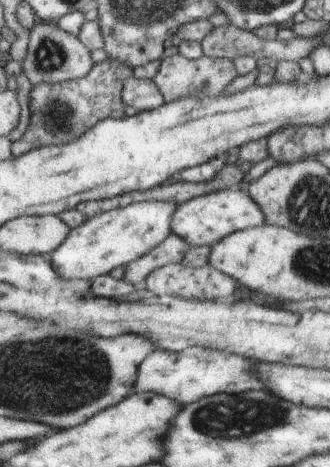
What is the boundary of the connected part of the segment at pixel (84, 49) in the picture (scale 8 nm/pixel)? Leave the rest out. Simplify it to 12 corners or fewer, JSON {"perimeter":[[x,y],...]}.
{"perimeter":[[34,25],[22,67],[32,86],[88,75],[88,47]]}

